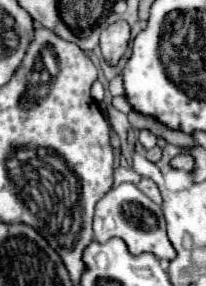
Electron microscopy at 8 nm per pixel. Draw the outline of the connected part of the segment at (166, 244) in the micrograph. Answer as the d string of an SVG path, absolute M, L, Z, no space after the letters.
M121 184L117 188L111 188L97 202L95 218L93 218L93 232L95 232L95 240L101 244L113 236L125 240L131 254L153 252L157 258L167 258L167 260L173 260L177 256L177 252L171 246L167 232L165 232L165 218L163 218L161 206L151 202L135 184Z

